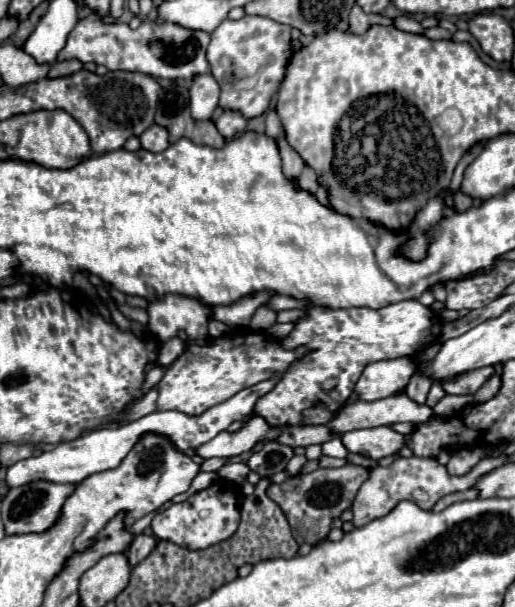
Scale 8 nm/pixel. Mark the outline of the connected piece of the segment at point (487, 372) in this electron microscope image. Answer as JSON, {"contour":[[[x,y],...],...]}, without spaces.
{"contour":[[[492,366],[476,368],[476,372],[464,372],[464,376],[456,376],[456,380],[442,384],[442,388],[446,394],[474,394],[492,374],[494,374]]]}

